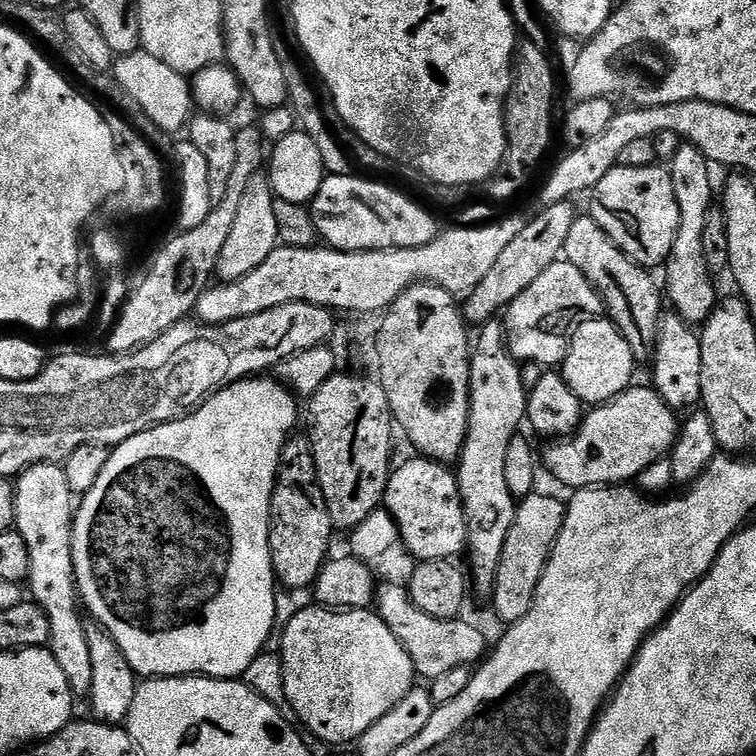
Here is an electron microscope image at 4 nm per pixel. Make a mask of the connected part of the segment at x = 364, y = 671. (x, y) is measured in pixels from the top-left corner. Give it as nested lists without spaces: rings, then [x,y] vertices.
[[[323,606],[311,607],[301,607],[300,612],[294,614],[293,620],[290,621],[290,626],[286,626],[286,634],[282,638],[282,650],[278,654],[280,661],[284,664],[284,685],[286,686],[286,698],[292,707],[291,715],[301,725],[304,723],[318,739],[325,740],[328,744],[348,744],[351,740],[353,743],[359,741],[360,736],[366,734],[366,730],[370,730],[370,726],[374,726],[374,722],[378,722],[378,718],[382,718],[382,714],[392,710],[405,694],[414,687],[414,669],[410,662],[410,654],[406,654],[402,642],[398,642],[398,638],[394,638],[390,626],[386,626],[384,619],[375,611],[362,608],[333,610]]]

